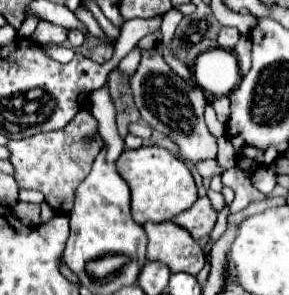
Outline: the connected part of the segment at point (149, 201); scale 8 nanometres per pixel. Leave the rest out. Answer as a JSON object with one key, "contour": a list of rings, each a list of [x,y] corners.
{"contour":[[[154,145],[124,149],[120,159],[116,161],[116,167],[132,191],[132,217],[140,225],[148,221],[168,221],[178,213],[186,211],[198,199],[190,169],[168,149],[160,149]]]}

